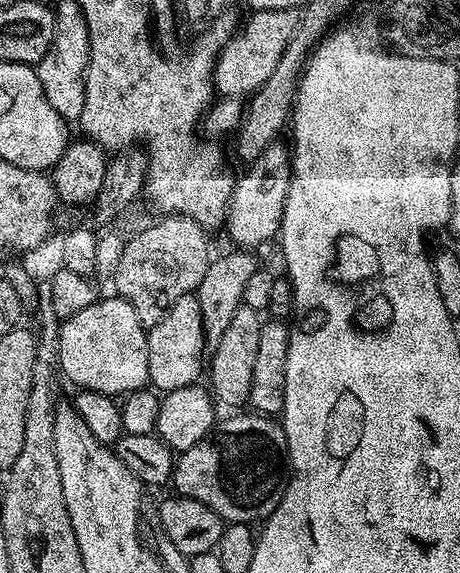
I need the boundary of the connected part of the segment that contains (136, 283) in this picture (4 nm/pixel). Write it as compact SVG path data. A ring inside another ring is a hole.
M169 213L161 217L158 223L143 228L138 235L130 234L128 236L122 256L119 257L115 268L116 294L120 298L126 299L135 309L135 313L139 313L139 321L146 329L155 326L169 312L171 305L175 305L175 301L179 301L179 297L194 294L198 285L203 281L211 262L209 243L205 240L205 235L207 235L206 228L202 227L196 218Z

